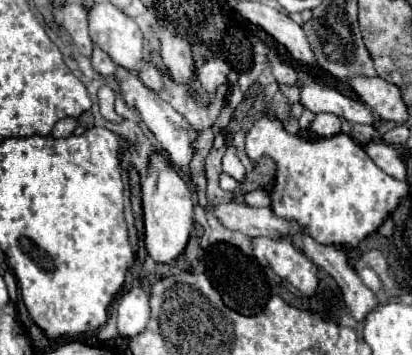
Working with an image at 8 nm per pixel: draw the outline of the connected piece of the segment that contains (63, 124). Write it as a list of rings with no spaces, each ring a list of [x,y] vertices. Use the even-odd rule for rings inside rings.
[[[67,117],[67,119],[61,119],[61,121],[59,121],[59,123],[53,127],[51,135],[53,135],[55,139],[63,139],[63,137],[69,137],[69,135],[73,133],[75,125],[77,125],[77,121],[75,121],[75,119],[71,119],[71,117]]]

